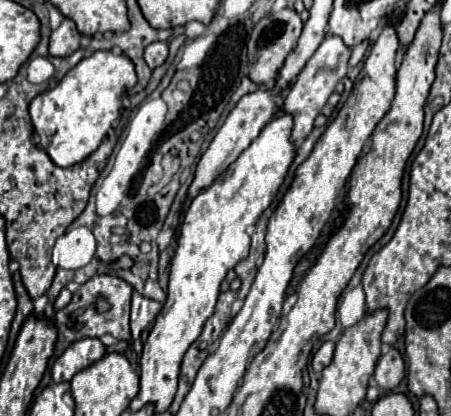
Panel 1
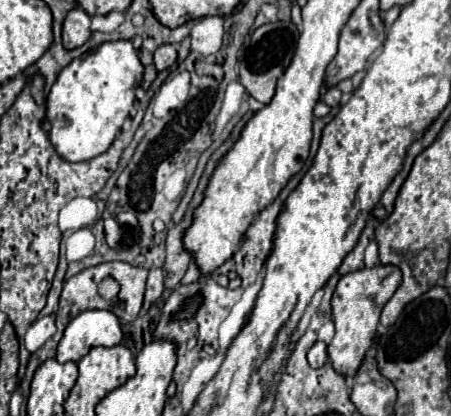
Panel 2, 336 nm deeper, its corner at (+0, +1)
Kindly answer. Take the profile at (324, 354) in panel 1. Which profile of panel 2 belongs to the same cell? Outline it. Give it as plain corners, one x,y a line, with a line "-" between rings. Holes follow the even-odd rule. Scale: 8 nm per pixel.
317,341
317,343
309,349
307,359
309,359
309,365
311,365
313,369
323,367
323,363
327,361
327,345
325,345
323,341

